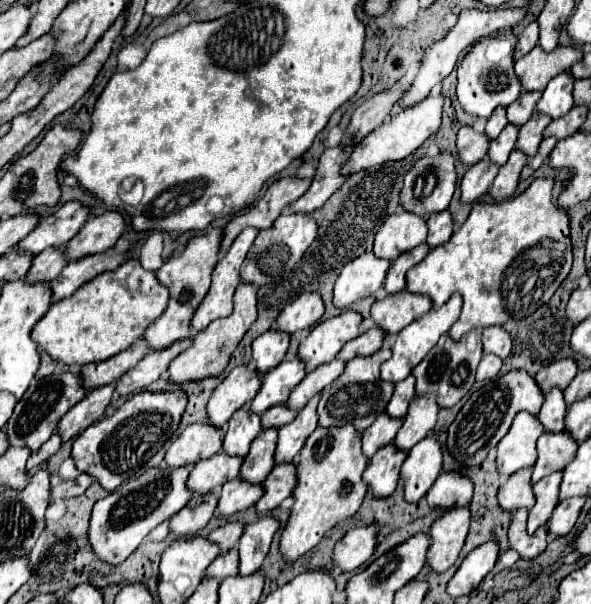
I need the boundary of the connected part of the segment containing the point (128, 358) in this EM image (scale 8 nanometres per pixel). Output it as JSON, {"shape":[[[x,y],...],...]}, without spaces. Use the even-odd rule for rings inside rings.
{"shape":[[[138,338],[138,342],[134,342],[128,350],[104,360],[104,362],[96,362],[96,364],[86,364],[80,372],[84,378],[84,386],[88,390],[110,384],[120,380],[128,370],[132,370],[146,354],[148,354],[148,346],[144,346],[144,338]]]}

